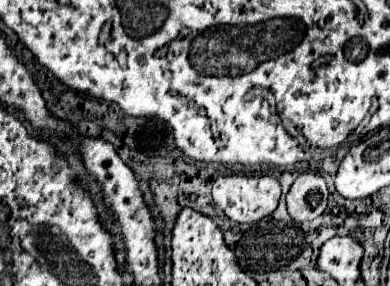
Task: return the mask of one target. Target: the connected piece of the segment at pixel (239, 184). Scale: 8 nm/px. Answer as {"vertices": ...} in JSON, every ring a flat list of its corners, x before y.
{"vertices":[[219,176,213,180,213,200,235,222,257,222,279,202,281,186,271,176]]}

